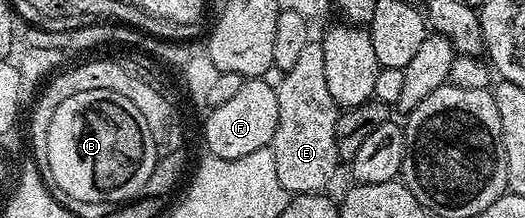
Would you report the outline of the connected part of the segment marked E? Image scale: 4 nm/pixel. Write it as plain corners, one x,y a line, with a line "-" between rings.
307,41
301,57
277,82
277,132
270,148
277,164
277,180
288,195
326,191
335,169
341,166
337,148
337,122
341,107
335,103
325,81
325,52
322,42

